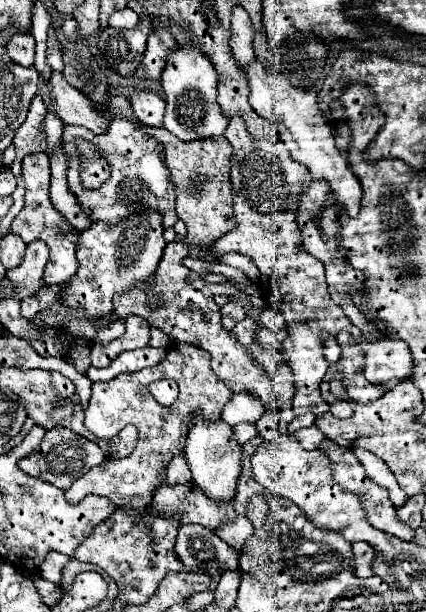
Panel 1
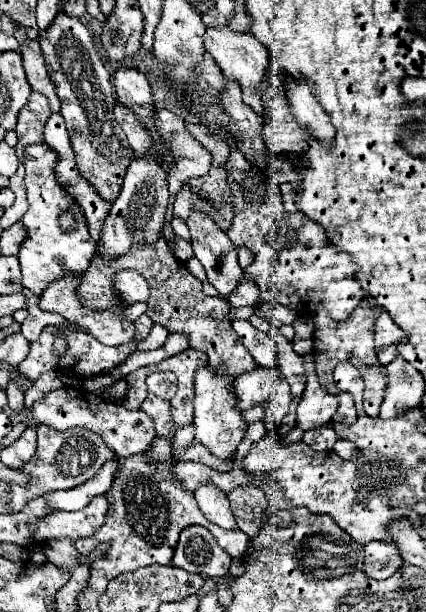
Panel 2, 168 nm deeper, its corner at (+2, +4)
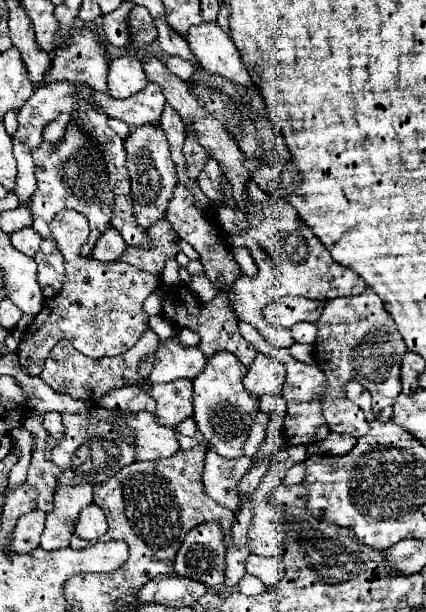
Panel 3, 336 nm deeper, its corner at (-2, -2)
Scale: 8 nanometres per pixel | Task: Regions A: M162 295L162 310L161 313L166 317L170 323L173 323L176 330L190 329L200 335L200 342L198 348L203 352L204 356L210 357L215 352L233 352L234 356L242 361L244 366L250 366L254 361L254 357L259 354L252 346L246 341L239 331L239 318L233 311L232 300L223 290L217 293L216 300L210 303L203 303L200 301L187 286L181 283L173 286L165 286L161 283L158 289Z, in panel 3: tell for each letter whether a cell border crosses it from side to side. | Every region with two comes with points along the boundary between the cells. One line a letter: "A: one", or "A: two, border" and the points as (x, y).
A: one

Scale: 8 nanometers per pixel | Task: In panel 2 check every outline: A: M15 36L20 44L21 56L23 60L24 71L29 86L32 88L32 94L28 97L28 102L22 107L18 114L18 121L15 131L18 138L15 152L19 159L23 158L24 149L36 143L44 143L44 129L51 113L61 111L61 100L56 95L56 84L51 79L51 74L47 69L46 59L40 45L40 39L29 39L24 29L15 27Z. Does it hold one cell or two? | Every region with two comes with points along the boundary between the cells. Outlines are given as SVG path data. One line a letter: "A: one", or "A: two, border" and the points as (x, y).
A: two, border (33, 91), (39, 91), (46, 98), (51, 112)

